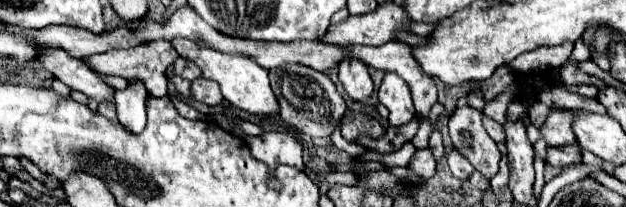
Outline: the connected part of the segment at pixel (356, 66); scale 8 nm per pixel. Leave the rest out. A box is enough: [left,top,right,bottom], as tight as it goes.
[338,61,372,101]

